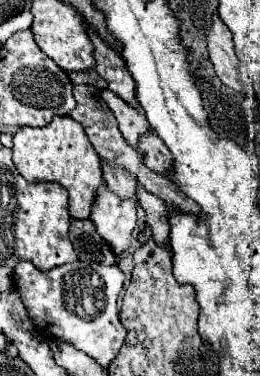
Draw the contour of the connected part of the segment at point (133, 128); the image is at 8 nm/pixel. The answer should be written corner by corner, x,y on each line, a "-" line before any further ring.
109,88
101,92
103,100
107,102
107,106
113,110
117,122
119,122
119,130
123,134
123,138
137,150
137,140
141,134
145,134
149,130
147,118
143,116
143,110
135,110
131,108
127,102
123,102
115,92
111,92

